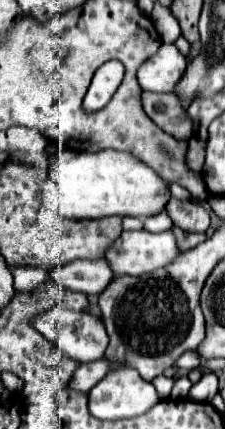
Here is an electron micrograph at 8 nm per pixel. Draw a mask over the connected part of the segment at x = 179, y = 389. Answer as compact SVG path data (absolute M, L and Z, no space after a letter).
M178 376L174 380L174 388L172 388L172 396L170 398L176 398L176 400L182 400L182 398L188 398L188 390L190 390L192 382L188 380L188 376Z

